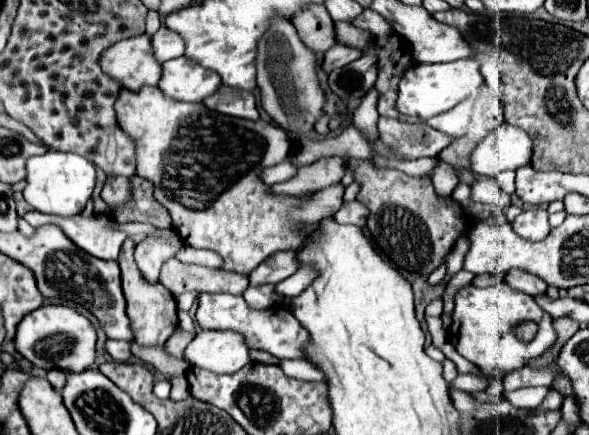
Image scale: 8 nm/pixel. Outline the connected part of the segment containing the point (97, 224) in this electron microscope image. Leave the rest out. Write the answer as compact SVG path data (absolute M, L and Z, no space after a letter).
M30 211L24 215L24 219L32 227L52 224L58 225L80 249L86 253L98 257L98 259L112 259L116 261L120 255L120 247L126 239L124 233L108 229L106 221L96 217L96 219L86 219L82 215L76 215L72 219L60 219L56 215L44 215L40 211Z

